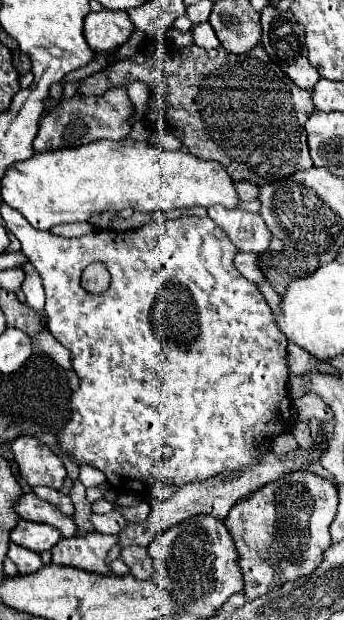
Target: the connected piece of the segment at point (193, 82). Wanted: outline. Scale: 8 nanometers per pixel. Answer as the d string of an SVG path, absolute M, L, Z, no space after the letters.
M164 35L152 37L146 39L146 43L138 49L134 57L116 65L108 65L104 71L86 77L80 83L80 93L102 95L110 87L126 85L132 79L140 79L148 87L158 87L158 93L154 93L154 101L148 105L148 111L156 109L158 103L158 109L162 111L162 117L166 121L166 129L170 129L170 133L178 137L194 157L204 161L218 161L234 181L264 185L294 175L300 169L312 167L304 129L306 119L310 117L310 113L314 113L312 95L306 89L294 85L294 81L290 81L290 77L286 77L286 73L282 73L278 65L270 63L262 45L254 47L250 53L234 55L224 51L222 47L198 49L196 45L190 45L182 49L170 45Z

